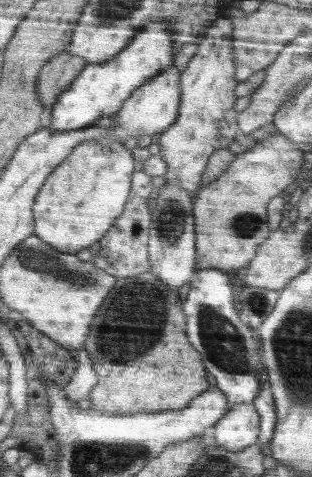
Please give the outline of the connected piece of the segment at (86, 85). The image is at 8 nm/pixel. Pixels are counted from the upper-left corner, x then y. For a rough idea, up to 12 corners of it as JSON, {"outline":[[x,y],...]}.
{"outline":[[149,23],[112,61],[88,63],[52,109],[59,133],[124,109],[173,65],[171,29]]}

